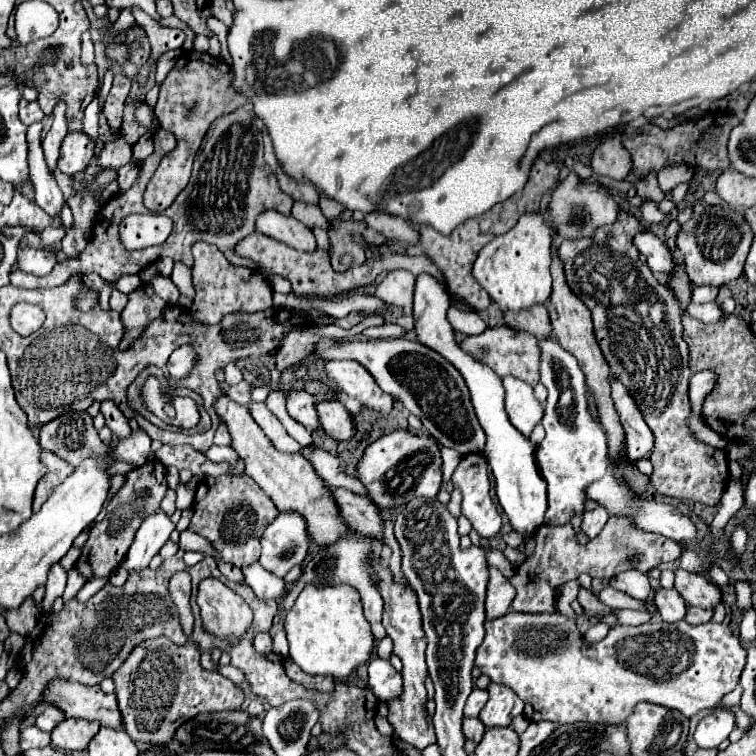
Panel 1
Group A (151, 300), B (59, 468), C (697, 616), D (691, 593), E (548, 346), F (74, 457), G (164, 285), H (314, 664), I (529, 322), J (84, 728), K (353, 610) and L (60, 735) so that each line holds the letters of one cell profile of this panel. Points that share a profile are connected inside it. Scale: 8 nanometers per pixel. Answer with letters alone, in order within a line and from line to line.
A
B
C
D
E
F
G
H K
I
J L

